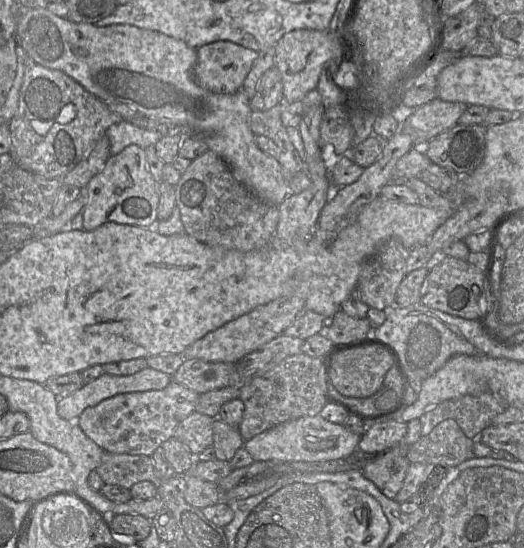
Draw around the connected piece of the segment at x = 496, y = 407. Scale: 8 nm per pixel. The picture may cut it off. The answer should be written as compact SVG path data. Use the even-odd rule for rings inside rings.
M491 393L466 395L443 401L420 418L421 436L428 435L444 420L454 420L466 437L476 440L493 418L503 413L506 405Z

